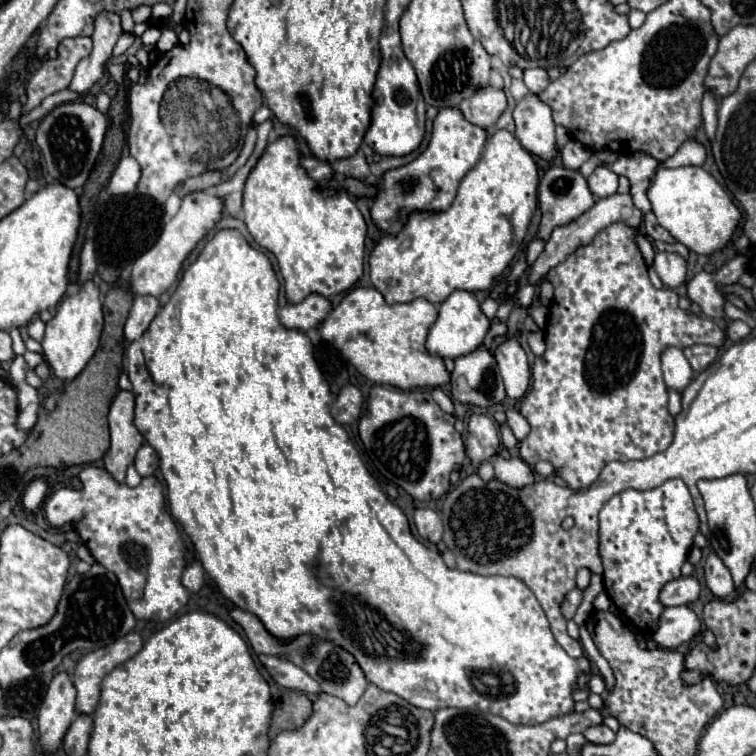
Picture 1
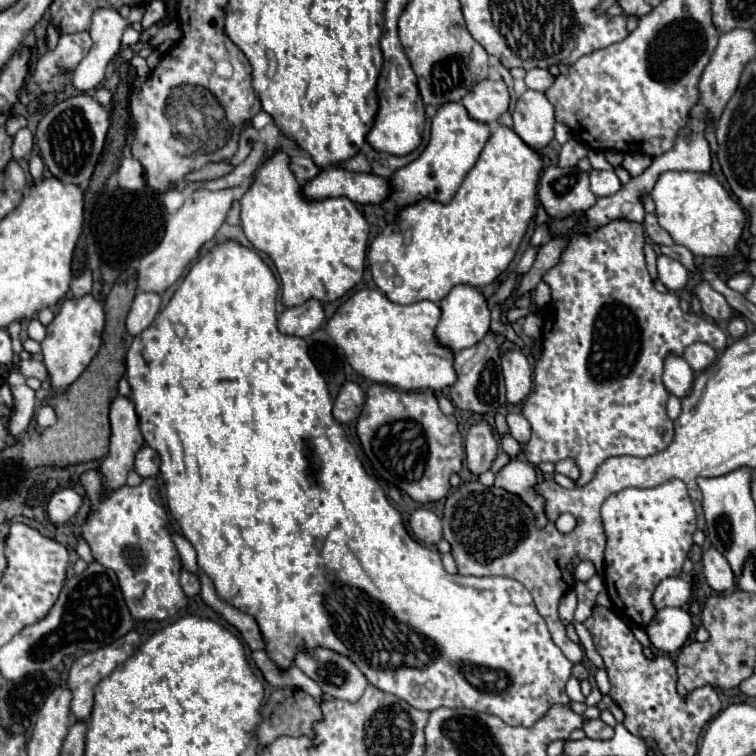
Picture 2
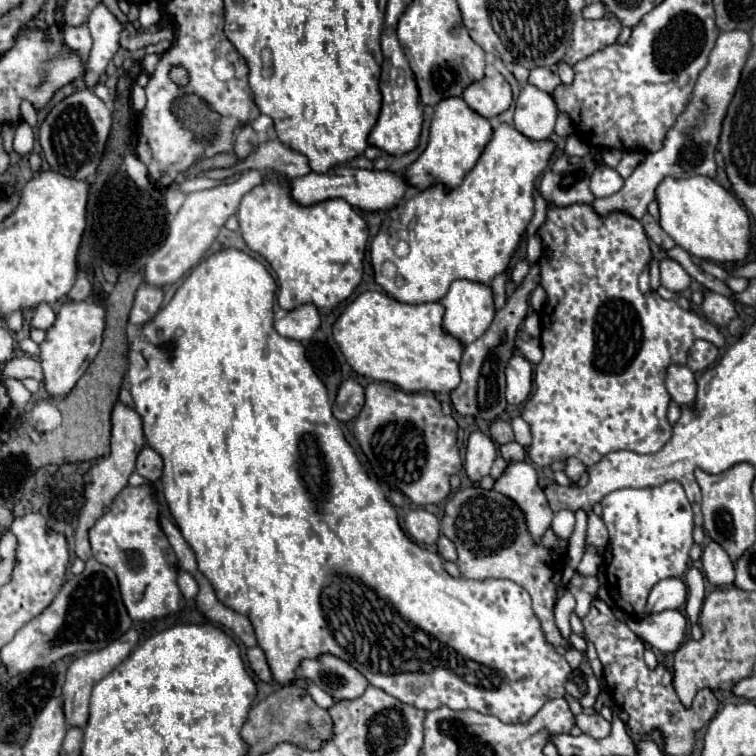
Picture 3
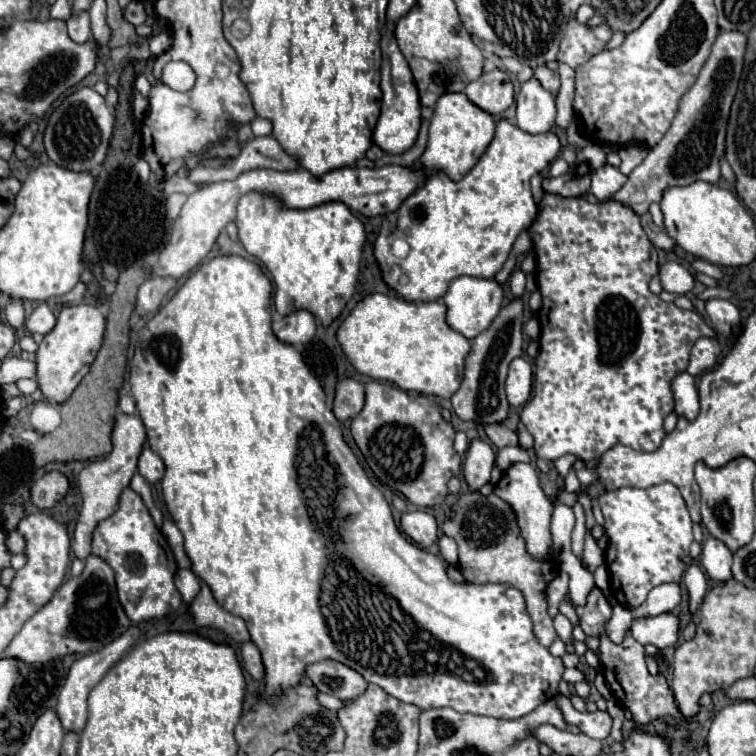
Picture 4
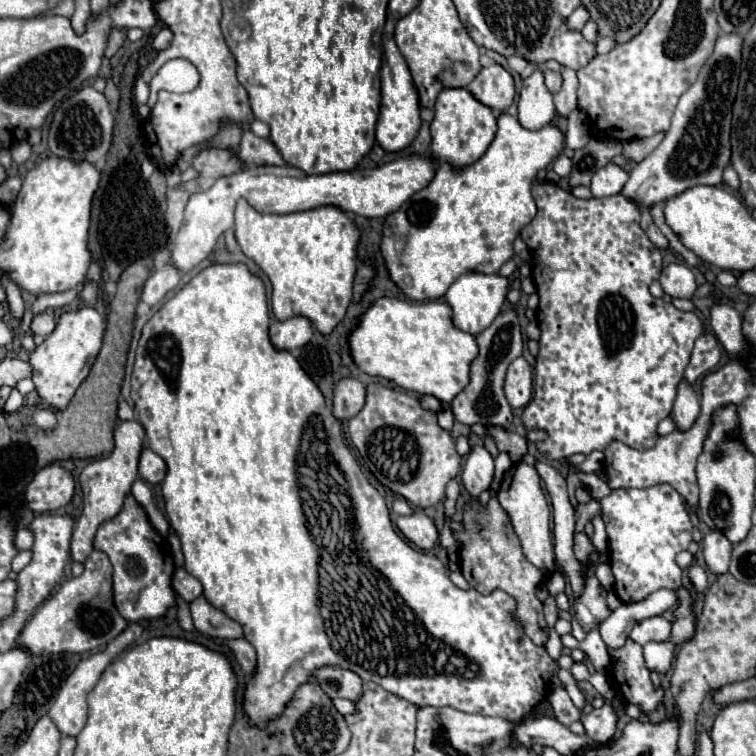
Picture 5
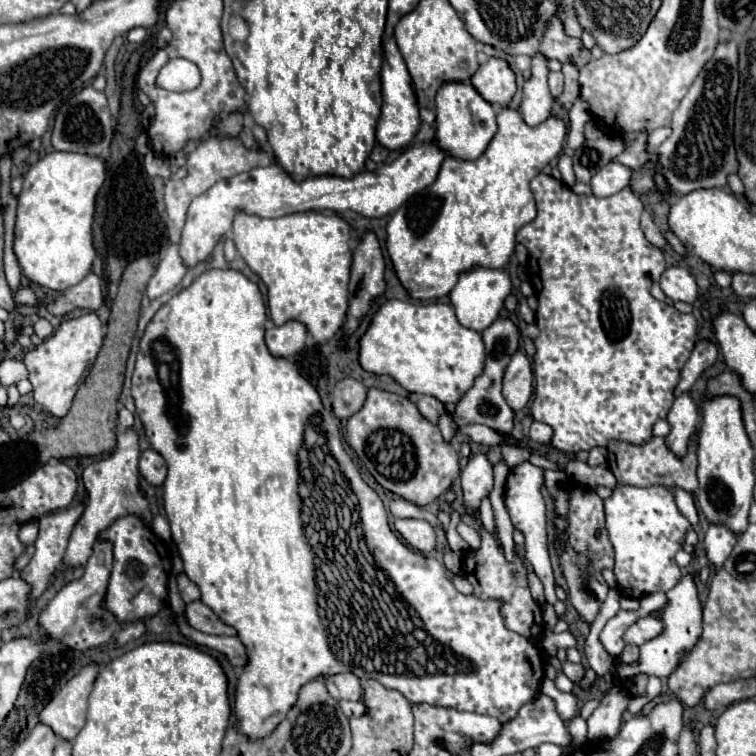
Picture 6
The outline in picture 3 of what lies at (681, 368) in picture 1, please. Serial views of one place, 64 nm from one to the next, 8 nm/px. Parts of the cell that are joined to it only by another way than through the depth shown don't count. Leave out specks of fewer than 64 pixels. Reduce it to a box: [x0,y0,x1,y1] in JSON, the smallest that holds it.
[666,366,696,406]

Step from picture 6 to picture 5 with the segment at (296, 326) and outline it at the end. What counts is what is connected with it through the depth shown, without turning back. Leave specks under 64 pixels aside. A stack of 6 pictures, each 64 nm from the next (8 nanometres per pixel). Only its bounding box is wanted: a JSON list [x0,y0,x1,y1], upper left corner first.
[270,316,312,350]

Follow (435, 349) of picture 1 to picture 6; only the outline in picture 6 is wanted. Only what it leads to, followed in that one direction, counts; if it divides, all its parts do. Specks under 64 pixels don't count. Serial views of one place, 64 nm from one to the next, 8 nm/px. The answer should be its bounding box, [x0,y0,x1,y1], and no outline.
[450,266,512,332]

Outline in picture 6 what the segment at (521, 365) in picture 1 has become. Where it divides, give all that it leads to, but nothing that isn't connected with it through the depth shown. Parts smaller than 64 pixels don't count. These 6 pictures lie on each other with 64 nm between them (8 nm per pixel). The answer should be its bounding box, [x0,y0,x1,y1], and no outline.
[502,350,534,412]

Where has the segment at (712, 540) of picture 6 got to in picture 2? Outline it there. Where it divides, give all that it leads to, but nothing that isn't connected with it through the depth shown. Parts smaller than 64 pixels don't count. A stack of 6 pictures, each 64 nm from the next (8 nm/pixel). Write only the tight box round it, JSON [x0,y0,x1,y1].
[702,546,736,592]

